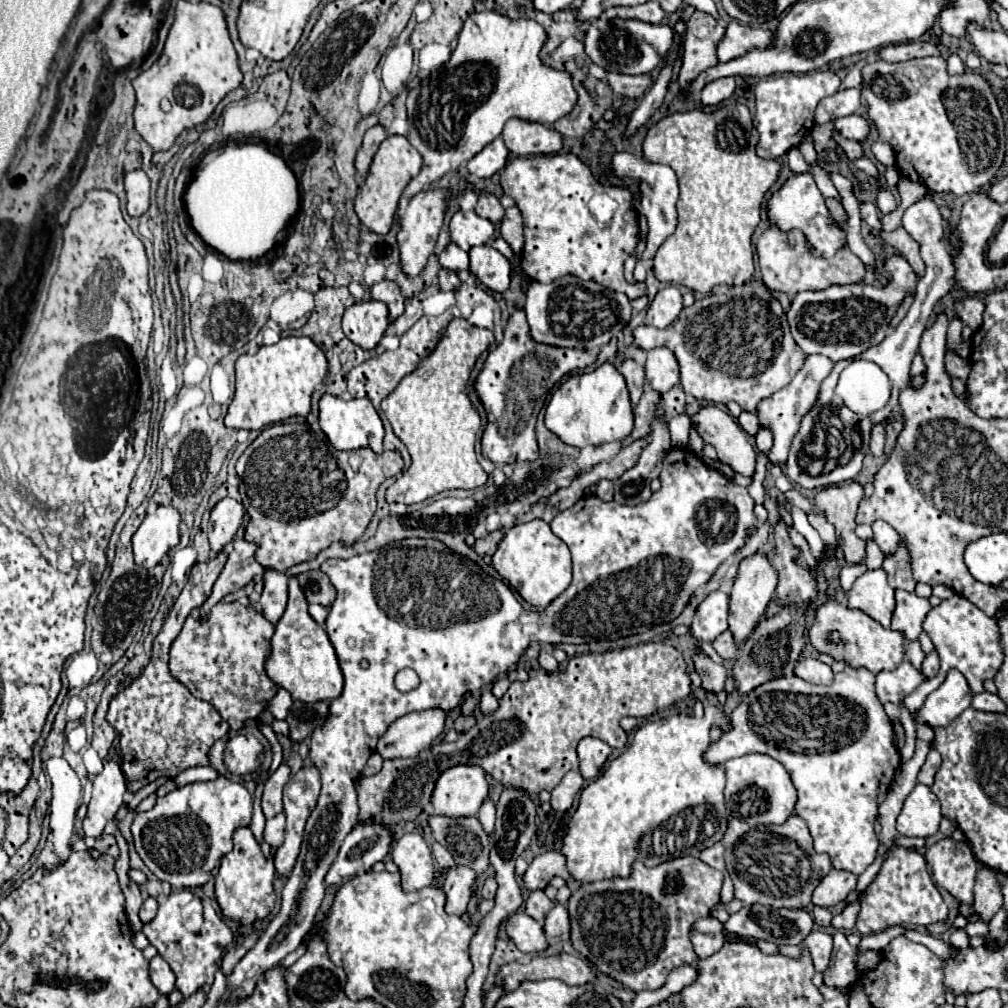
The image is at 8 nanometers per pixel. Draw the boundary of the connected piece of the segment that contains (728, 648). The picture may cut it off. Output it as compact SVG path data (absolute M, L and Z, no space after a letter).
M729 630L723 632L721 636L717 636L717 640L713 640L713 648L719 652L719 656L729 658L729 660L737 658L741 646L743 646L743 644L739 644L739 642L733 640L733 634L731 634Z

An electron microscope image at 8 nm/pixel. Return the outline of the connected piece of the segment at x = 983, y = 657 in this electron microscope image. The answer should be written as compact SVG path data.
M955 594L947 600L943 600L939 606L935 606L929 616L925 618L923 630L929 634L929 638L935 644L935 650L941 658L941 670L935 678L925 680L919 688L915 688L903 702L909 708L909 712L913 714L917 708L921 708L925 696L929 696L933 690L937 690L943 680L947 678L949 670L959 670L967 682L973 694L985 692L983 682L989 678L995 678L995 674L999 672L1001 664L1003 664L1003 646L1001 646L1001 634L999 634L999 626L995 618L989 618L985 612L981 612L975 604L971 604L967 598Z

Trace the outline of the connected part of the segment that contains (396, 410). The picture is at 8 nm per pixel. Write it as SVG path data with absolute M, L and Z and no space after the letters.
M453 318L431 354L423 356L417 368L383 398L381 410L391 422L395 436L411 454L409 470L387 488L387 502L415 504L443 490L471 490L487 482L487 474L475 456L475 438L481 418L465 394L465 382L479 354L493 342L491 330L471 326L465 318Z

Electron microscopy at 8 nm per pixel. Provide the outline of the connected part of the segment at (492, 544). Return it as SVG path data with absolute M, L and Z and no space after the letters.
M503 528L491 532L491 534L485 536L483 540L477 540L477 542L475 542L475 552L481 554L481 556L485 556L485 554L495 554L497 544L499 544L501 538L503 538Z

